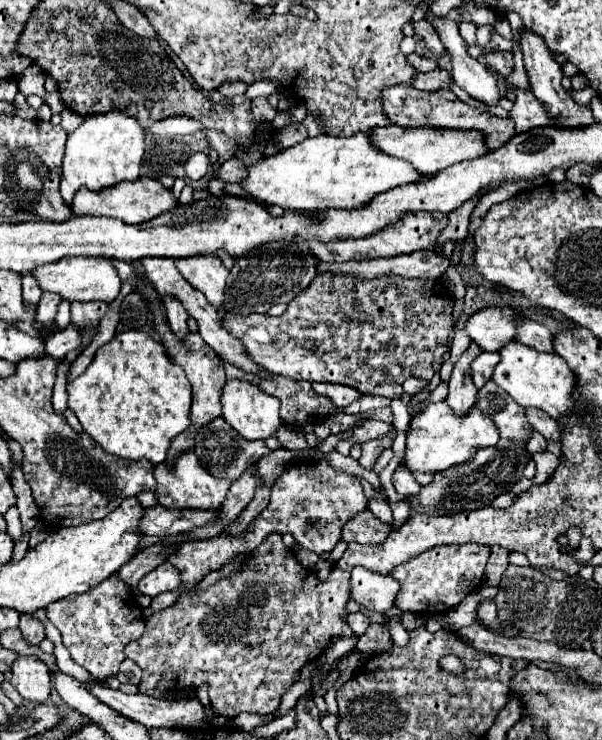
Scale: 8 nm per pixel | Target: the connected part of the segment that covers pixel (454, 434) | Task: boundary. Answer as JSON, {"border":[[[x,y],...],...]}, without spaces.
{"border":[[[446,402],[430,404],[424,412],[416,414],[410,422],[412,430],[406,438],[406,452],[404,452],[404,466],[410,472],[440,472],[462,462],[468,462],[478,450],[496,446],[500,440],[498,428],[492,424],[492,418],[474,404],[466,414],[454,414]]]}

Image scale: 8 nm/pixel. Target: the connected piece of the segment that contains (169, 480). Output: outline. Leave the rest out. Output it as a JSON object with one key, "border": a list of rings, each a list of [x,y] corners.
{"border":[[[186,452],[180,454],[180,458],[176,460],[176,464],[172,468],[168,468],[166,464],[158,464],[154,468],[154,478],[156,478],[156,500],[158,504],[162,504],[164,508],[192,508],[192,510],[216,510],[230,488],[228,480],[220,480],[210,476],[200,464],[194,452]]]}

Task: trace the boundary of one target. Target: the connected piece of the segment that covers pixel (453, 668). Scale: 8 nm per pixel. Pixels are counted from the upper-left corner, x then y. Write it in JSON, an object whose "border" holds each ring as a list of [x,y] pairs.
{"border":[[[448,654],[448,656],[440,658],[440,668],[442,668],[444,672],[448,672],[448,674],[454,674],[454,676],[458,676],[458,674],[464,672],[464,664],[462,664],[460,658],[454,656],[454,654]]]}

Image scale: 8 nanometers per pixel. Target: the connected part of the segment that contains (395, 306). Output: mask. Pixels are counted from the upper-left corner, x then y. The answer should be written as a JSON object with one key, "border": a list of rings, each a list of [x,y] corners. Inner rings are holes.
{"border":[[[324,272],[318,274],[314,282],[288,304],[282,316],[228,314],[222,326],[230,330],[232,336],[240,338],[248,350],[248,356],[268,372],[292,380],[346,384],[362,394],[400,398],[404,394],[402,384],[406,378],[414,376],[424,382],[432,380],[432,362],[450,350],[450,336],[454,330],[452,312],[454,298],[450,296],[444,280],[412,280],[396,274],[364,280],[348,274]]]}

